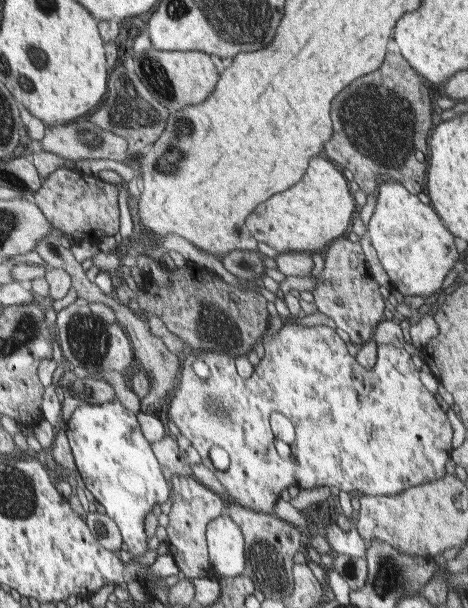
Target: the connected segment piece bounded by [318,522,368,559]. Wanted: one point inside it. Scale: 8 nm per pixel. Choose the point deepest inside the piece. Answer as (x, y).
(351, 543)

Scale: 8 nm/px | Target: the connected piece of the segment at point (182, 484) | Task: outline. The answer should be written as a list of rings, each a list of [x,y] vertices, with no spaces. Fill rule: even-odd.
[[[174,474],[171,479],[172,509],[168,514],[170,523],[166,527],[171,557],[178,565],[179,571],[191,580],[213,578],[206,531],[208,523],[225,512],[228,501],[187,474]]]

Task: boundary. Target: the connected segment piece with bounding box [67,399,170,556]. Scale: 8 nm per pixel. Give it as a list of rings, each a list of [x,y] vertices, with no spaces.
[[[118,399],[104,404],[82,403],[74,409],[67,426],[67,437],[75,458],[77,466],[75,473],[79,475],[79,480],[85,489],[90,490],[95,500],[104,506],[106,514],[116,523],[125,548],[132,556],[142,556],[148,550],[144,518],[156,504],[164,504],[170,498],[170,488],[166,482],[164,468],[153,452],[152,444],[143,435],[136,414],[124,407]]]

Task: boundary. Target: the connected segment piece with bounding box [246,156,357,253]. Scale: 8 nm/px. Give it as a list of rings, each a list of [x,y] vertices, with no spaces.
[[[316,156],[316,160],[312,160],[312,168],[308,168],[308,176],[304,176],[304,184],[296,184],[296,188],[280,192],[280,196],[274,196],[272,200],[268,200],[268,204],[260,204],[260,208],[252,212],[252,220],[248,220],[246,228],[258,243],[264,243],[279,253],[319,252],[322,251],[322,246],[342,238],[342,234],[350,229],[354,210],[357,210],[354,208],[354,198],[342,172],[336,170],[334,163],[330,164],[327,158]]]

